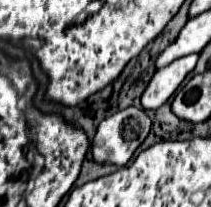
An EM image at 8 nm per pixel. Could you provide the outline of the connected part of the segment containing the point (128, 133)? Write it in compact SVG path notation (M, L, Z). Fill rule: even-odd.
M129 106L105 118L91 142L91 154L97 164L125 166L139 144L147 138L151 120L143 108Z

